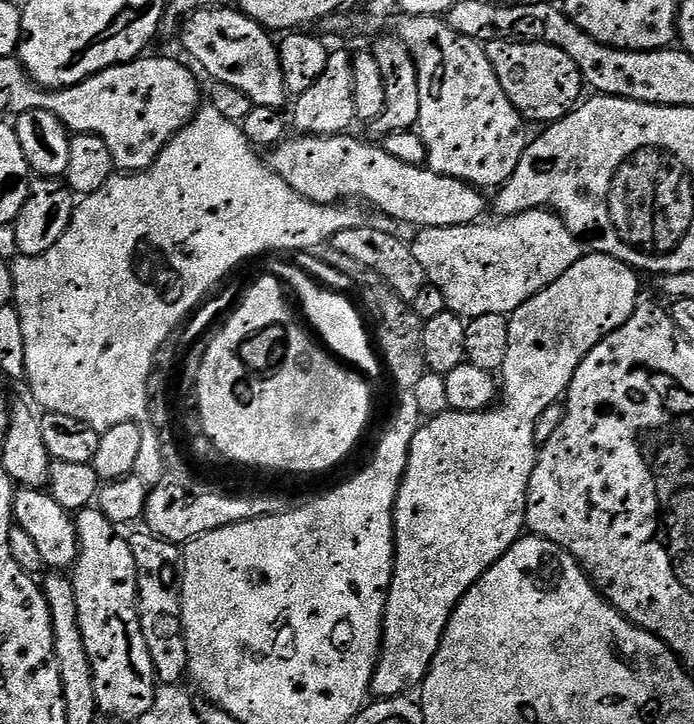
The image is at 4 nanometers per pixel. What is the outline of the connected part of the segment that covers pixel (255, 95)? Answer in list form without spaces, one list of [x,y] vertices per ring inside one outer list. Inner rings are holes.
[[[235,7],[201,8],[183,21],[184,33],[180,40],[184,48],[196,59],[195,67],[205,72],[217,84],[234,86],[242,90],[255,106],[283,109],[289,99],[282,78],[280,50],[277,41],[271,40],[269,29],[254,22]]]

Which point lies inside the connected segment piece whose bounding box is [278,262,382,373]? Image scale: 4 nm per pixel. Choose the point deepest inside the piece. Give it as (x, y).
(337, 321)

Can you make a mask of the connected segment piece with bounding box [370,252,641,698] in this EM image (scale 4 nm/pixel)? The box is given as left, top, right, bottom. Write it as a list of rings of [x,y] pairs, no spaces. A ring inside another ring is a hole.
[[[601,252],[584,254],[580,260],[574,262],[570,270],[552,285],[546,286],[540,293],[534,294],[524,305],[518,306],[516,312],[512,313],[508,322],[510,326],[510,346],[506,346],[506,362],[502,369],[502,395],[498,403],[482,412],[443,412],[440,416],[433,416],[416,433],[410,446],[408,465],[404,471],[404,477],[398,490],[396,509],[394,510],[394,530],[396,531],[396,557],[394,558],[394,570],[392,581],[388,587],[386,606],[384,607],[384,638],[380,642],[380,659],[376,661],[376,672],[372,676],[371,695],[376,698],[387,698],[389,696],[402,696],[419,689],[428,676],[432,665],[432,659],[436,657],[438,646],[444,637],[446,626],[450,622],[452,612],[460,604],[460,599],[480,581],[480,575],[486,571],[494,562],[498,562],[509,550],[514,547],[516,541],[521,539],[526,525],[526,506],[528,505],[528,487],[530,478],[534,474],[538,445],[535,440],[535,423],[539,416],[552,403],[559,401],[567,393],[568,387],[572,385],[574,374],[578,366],[598,346],[601,338],[609,332],[618,330],[630,318],[630,314],[637,306],[640,296],[640,280],[636,269],[628,267],[620,260],[609,256],[603,256]]]

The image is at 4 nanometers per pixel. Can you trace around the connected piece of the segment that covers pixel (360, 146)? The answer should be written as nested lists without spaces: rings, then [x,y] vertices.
[[[296,134],[291,138],[285,138],[282,143],[271,149],[270,156],[272,156],[272,160],[270,159],[270,167],[273,172],[278,174],[278,178],[282,178],[282,182],[286,182],[286,186],[290,186],[295,192],[302,194],[302,198],[306,198],[315,204],[336,204],[337,202],[348,202],[344,200],[365,200],[366,203],[373,204],[373,206],[377,208],[375,210],[377,213],[392,216],[395,220],[404,221],[407,224],[415,224],[420,228],[454,227],[477,223],[481,217],[478,215],[484,210],[483,193],[479,189],[454,180],[449,176],[438,175],[438,173],[428,170],[427,167],[401,162],[398,158],[394,158],[388,151],[384,150],[383,147],[377,145],[375,147],[372,144],[355,140],[352,134],[341,134],[339,136],[305,136],[303,134]]]

